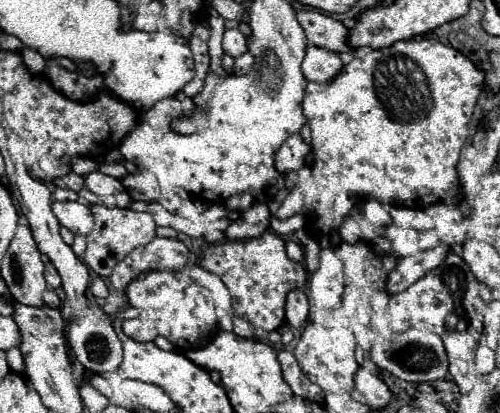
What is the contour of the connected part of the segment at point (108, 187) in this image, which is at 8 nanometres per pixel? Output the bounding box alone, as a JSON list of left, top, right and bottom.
[83,171,131,207]

